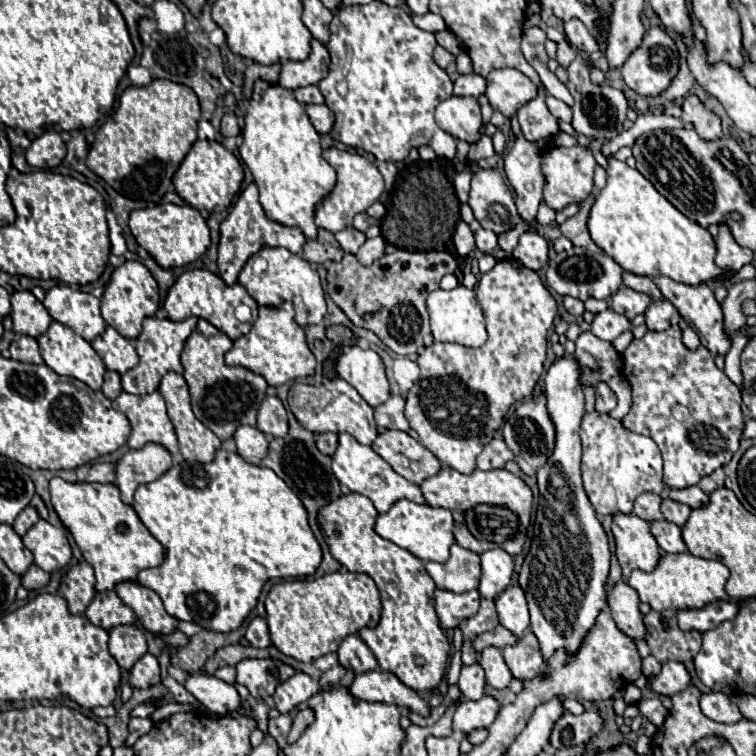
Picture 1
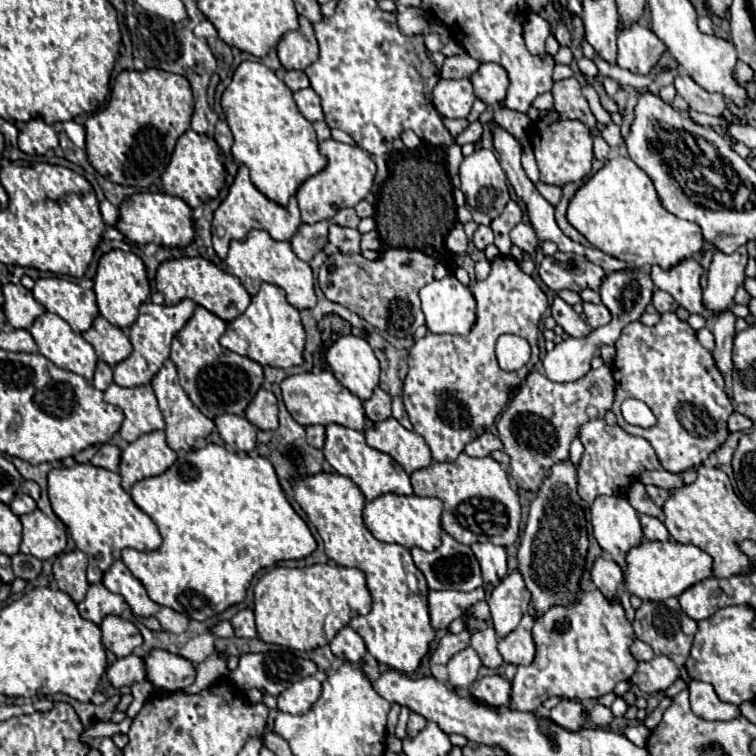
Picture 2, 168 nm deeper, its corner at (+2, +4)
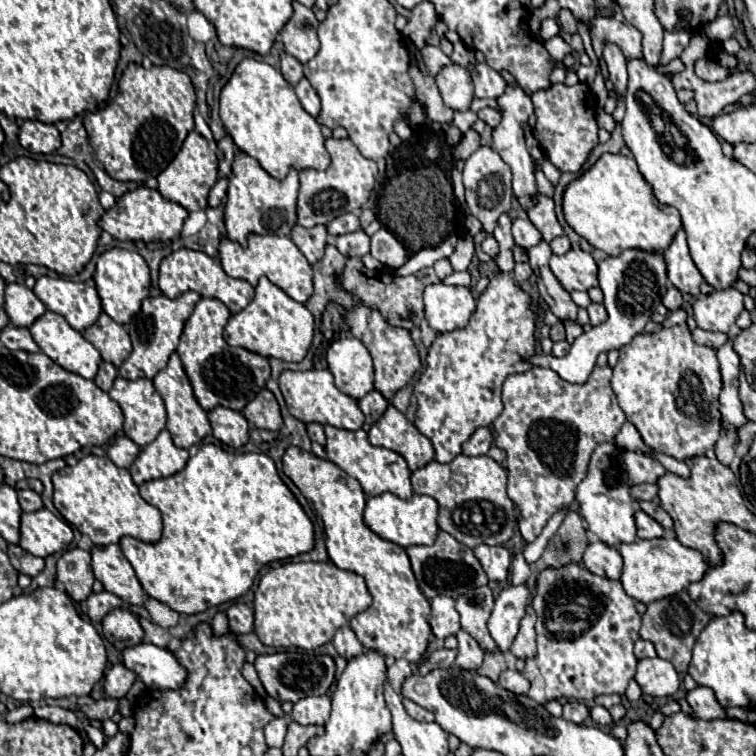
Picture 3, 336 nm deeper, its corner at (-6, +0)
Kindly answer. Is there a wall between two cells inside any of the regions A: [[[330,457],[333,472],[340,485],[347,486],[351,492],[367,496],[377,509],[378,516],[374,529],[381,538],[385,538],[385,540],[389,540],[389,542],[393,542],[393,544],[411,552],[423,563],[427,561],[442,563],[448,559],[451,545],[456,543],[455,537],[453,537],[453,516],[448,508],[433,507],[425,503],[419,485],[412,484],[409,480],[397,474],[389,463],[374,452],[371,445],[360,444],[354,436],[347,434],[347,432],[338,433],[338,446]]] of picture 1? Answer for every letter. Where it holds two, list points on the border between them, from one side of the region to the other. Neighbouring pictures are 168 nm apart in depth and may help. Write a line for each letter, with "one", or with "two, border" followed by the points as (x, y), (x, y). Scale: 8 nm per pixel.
A: two, border (424, 503), (417, 503), (405, 498), (397, 499), (386, 511), (378, 513)

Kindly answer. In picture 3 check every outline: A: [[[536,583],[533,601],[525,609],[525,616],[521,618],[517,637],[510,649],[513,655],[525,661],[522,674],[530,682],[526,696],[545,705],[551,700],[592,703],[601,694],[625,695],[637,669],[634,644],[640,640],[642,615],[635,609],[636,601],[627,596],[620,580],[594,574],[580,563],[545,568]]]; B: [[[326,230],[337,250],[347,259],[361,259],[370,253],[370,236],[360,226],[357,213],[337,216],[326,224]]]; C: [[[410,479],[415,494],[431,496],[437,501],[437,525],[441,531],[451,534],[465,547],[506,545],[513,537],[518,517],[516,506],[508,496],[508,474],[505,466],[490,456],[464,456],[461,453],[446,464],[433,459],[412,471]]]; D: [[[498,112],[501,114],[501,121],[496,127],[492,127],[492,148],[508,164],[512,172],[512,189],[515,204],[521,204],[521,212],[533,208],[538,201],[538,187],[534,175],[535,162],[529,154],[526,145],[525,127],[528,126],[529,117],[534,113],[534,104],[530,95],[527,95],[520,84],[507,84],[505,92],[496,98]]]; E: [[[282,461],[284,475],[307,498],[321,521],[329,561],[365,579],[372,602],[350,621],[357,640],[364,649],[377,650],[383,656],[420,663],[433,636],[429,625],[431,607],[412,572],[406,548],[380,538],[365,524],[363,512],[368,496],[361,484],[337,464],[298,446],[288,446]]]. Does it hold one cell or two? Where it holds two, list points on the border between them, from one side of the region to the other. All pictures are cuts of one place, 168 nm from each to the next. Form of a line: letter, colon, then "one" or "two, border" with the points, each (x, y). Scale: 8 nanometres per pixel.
A: two, border (530, 605), (535, 612), (536, 651), (532, 656), (524, 660)
B: two, border (361, 229), (342, 233), (331, 238)
C: one
D: one
E: one

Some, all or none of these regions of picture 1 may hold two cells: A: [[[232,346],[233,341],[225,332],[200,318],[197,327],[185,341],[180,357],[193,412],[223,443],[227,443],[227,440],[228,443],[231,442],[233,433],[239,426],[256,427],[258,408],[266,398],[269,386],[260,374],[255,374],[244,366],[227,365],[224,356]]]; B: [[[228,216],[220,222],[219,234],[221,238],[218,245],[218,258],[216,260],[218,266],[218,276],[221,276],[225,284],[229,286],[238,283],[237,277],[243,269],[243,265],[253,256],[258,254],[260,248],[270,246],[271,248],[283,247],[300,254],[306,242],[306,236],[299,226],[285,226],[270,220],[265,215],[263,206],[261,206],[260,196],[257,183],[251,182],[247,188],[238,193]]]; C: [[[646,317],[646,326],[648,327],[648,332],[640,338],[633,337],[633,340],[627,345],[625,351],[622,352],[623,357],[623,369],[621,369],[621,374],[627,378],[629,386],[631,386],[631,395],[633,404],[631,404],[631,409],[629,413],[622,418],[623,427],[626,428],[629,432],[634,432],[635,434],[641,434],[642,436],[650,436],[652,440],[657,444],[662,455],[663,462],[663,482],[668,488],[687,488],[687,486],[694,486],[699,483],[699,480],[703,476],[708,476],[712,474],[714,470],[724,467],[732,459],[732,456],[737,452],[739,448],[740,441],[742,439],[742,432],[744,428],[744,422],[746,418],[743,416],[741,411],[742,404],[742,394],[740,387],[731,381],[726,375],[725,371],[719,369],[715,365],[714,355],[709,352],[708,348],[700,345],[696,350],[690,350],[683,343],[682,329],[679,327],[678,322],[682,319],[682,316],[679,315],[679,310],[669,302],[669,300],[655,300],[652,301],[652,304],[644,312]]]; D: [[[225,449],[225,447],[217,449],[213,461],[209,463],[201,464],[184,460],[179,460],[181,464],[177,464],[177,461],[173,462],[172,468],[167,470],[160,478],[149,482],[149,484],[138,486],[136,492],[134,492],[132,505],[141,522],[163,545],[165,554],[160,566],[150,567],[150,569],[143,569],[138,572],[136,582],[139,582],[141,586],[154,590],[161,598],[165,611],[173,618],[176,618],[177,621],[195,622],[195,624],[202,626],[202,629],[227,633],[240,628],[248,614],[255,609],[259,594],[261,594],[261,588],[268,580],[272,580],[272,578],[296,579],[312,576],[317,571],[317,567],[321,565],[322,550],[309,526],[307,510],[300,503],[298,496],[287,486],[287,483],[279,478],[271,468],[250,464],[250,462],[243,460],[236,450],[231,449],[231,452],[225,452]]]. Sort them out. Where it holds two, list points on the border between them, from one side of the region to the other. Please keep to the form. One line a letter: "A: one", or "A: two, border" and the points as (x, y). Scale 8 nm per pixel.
A: one
B: one
C: two, border (677, 324), (674, 323), (661, 330), (648, 330)
D: one

